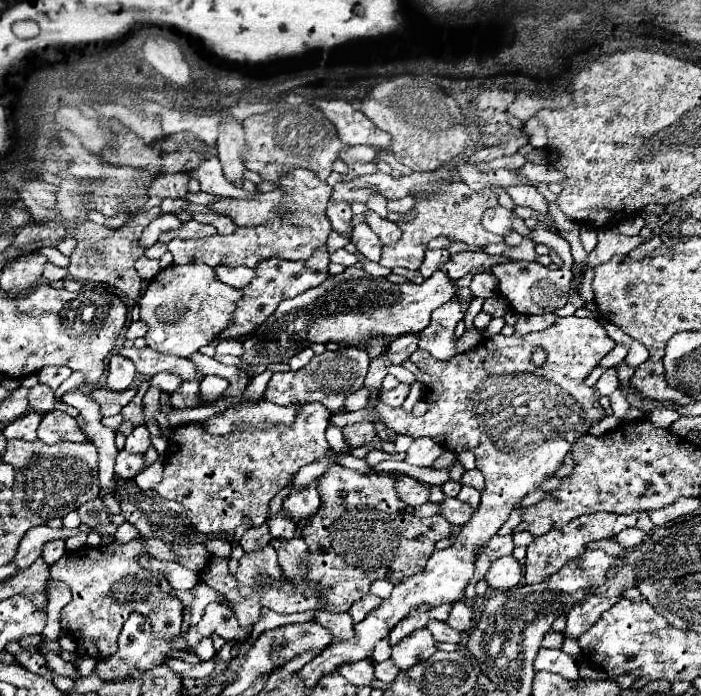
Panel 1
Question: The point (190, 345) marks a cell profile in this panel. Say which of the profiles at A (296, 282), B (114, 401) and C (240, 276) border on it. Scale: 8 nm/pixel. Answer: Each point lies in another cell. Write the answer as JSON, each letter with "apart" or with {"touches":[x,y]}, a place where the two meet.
{"A":{"touches":[234,311]},"B":"apart","C":{"touches":[223,282]}}

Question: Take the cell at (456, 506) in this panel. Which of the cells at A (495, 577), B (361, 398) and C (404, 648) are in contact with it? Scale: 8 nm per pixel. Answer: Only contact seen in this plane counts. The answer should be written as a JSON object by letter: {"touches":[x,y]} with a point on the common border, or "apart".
{"A":"apart","B":"apart","C":"apart"}

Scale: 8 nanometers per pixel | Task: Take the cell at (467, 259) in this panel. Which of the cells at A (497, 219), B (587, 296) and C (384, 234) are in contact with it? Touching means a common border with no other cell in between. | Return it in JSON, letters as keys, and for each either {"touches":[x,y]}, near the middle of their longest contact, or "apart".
{"A":"apart","B":"apart","C":"apart"}

